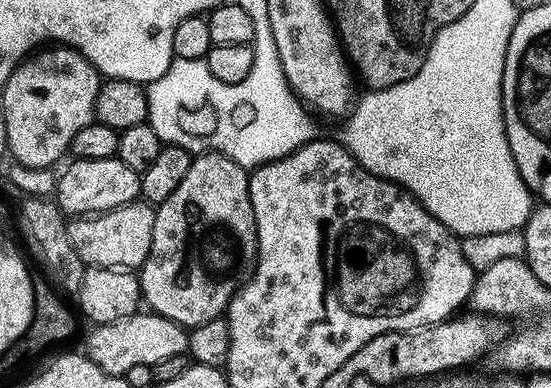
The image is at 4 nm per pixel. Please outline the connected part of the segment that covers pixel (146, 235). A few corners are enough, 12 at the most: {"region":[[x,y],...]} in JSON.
{"region":[[139,198],[71,219],[91,268],[141,269],[155,209]]}

